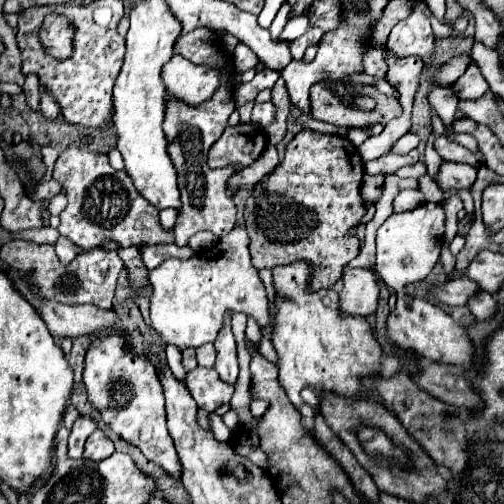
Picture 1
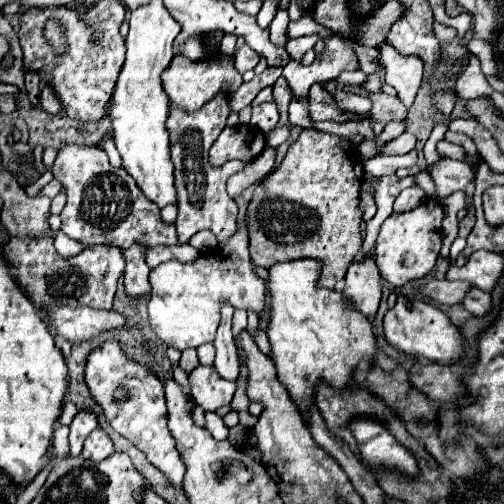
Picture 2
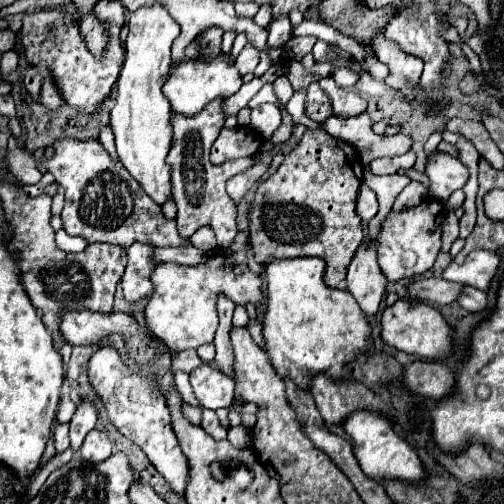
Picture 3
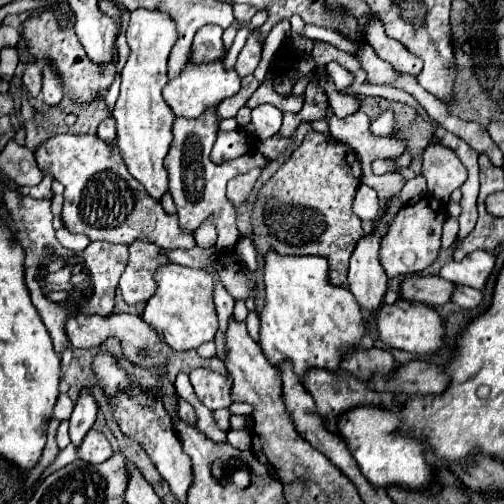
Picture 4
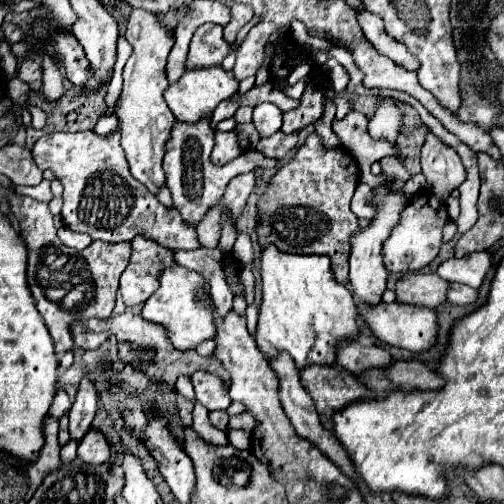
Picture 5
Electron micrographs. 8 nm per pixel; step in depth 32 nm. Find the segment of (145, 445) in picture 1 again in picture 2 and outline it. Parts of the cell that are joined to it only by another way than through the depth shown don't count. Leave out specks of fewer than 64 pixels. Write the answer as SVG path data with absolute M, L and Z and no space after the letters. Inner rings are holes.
M106 340L88 354L84 378L94 402L102 406L106 422L114 428L114 432L122 434L136 448L140 448L146 458L158 470L162 470L176 488L182 488L184 462L180 460L176 442L172 440L172 434L166 426L168 412L164 402L164 386L156 378L152 368L140 362L132 362L122 354L122 348L116 340Z

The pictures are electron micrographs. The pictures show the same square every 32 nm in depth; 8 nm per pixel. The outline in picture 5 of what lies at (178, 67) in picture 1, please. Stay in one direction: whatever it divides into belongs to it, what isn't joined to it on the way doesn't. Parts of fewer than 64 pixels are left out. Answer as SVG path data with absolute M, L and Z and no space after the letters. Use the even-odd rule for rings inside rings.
M208 66L208 68L194 68L194 70L186 70L182 74L180 80L172 82L166 92L164 92L164 100L168 102L170 110L174 112L174 116L178 120L184 120L184 122L196 122L200 120L202 116L208 116L214 112L214 108L234 96L238 92L238 80L232 76L234 72L226 72L222 70L222 66Z

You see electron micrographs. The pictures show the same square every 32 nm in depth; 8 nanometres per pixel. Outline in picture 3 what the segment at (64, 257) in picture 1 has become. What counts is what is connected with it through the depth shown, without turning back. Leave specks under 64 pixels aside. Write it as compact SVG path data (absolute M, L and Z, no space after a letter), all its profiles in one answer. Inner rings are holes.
M60 229L56 232L56 246L62 250L62 252L82 252L86 248L86 240L84 238L78 238L78 236L68 236L64 229Z

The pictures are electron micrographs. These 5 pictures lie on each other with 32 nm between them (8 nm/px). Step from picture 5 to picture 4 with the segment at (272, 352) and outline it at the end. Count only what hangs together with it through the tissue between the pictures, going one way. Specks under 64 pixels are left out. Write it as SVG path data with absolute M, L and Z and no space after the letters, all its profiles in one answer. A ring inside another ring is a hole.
M270 252L268 258L264 258L264 286L266 304L262 310L260 348L268 356L268 360L276 368L280 368L284 360L288 360L292 364L292 372L300 382L304 382L306 372L312 368L338 372L344 352L360 346L362 336L366 334L366 324L352 292L328 284L328 262L318 256L276 256L276 252Z

